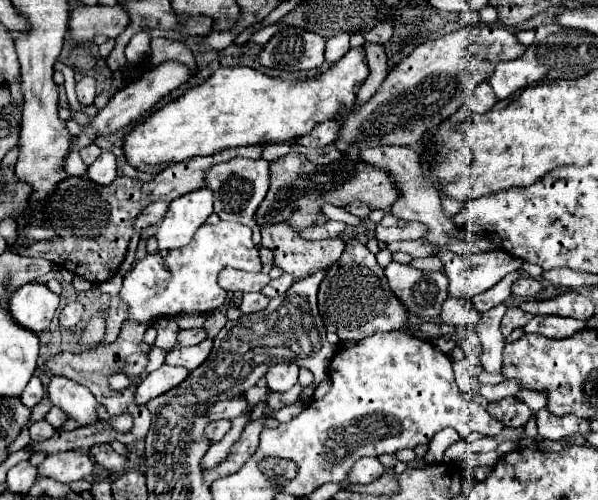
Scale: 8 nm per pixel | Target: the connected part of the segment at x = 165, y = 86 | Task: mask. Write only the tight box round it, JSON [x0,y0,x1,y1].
[70,61,190,151]

